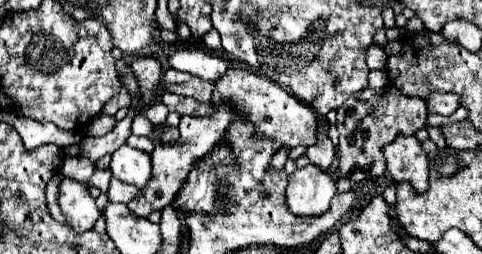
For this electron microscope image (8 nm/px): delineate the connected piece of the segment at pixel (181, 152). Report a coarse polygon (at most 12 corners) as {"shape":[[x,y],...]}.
{"shape":[[211,103],[207,117],[183,115],[181,137],[157,145],[153,179],[127,207],[147,217],[171,205],[195,161],[223,137],[235,113]]}

